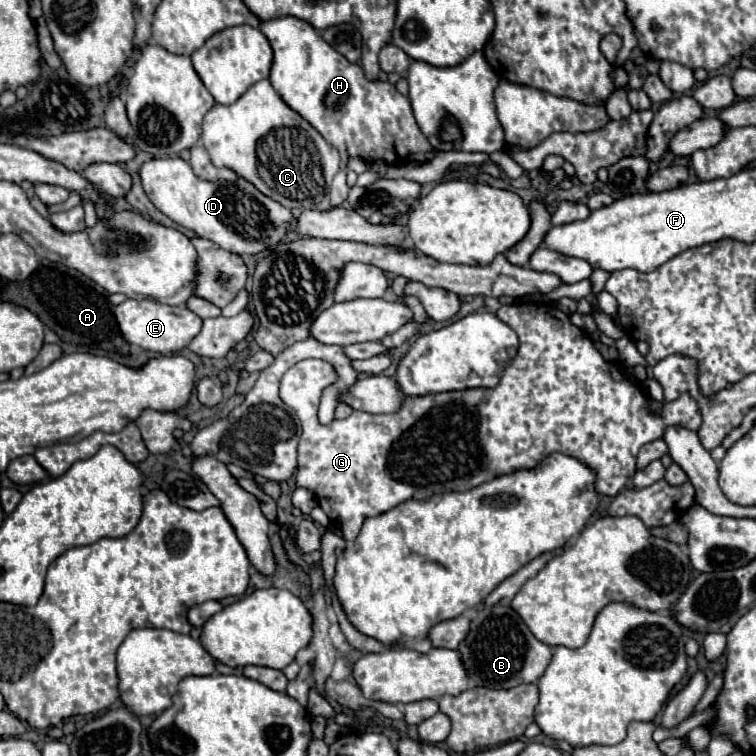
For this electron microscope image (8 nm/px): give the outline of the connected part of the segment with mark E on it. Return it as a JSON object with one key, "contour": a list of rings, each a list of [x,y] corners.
{"contour":[[[125,300],[115,308],[115,318],[123,338],[129,344],[141,346],[159,354],[173,354],[189,346],[189,342],[201,332],[203,320],[187,306],[165,306],[155,300]]]}

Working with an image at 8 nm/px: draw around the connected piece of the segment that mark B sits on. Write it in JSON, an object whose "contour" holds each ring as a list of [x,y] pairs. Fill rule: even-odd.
{"contour":[[[501,604],[477,610],[469,636],[457,650],[469,676],[475,678],[479,686],[485,684],[491,688],[513,688],[521,682],[537,682],[553,656],[551,646],[537,640],[511,606]]]}

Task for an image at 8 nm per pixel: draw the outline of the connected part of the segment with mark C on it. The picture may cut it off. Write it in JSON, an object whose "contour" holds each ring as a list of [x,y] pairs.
{"contour":[[[269,80],[253,84],[235,104],[215,104],[203,118],[201,142],[215,166],[231,168],[287,208],[321,204],[329,194],[333,176],[341,168],[339,152],[281,100]]]}

